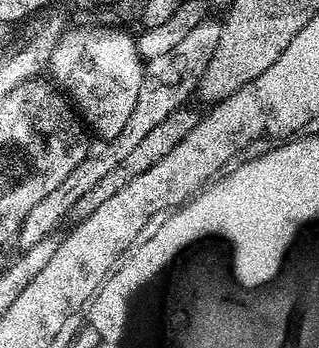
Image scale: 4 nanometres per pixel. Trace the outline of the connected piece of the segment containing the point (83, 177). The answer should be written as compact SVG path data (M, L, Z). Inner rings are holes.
M208 18L197 22L197 26L188 34L178 46L173 46L169 54L161 54L158 58L146 61L141 90L138 91L137 102L134 103L133 114L129 122L121 129L121 134L112 140L100 143L100 148L92 147L85 158L77 165L68 176L55 187L50 194L45 194L41 202L33 205L33 210L25 214L25 222L21 222L17 244L20 249L27 249L56 233L59 223L68 215L72 215L78 199L83 198L109 170L113 170L125 162L131 153L147 135L154 130L164 118L169 118L173 110L184 107L190 96L196 95L199 80L205 74L205 66L209 66L209 58L213 58L213 50L217 50L217 42L221 42L223 33L222 23L218 19Z

